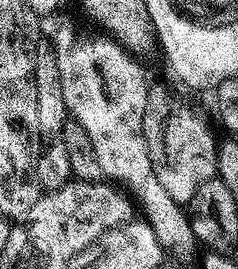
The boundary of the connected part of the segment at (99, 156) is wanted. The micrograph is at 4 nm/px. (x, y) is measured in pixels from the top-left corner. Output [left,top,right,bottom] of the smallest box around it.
[51,20,194,250]

